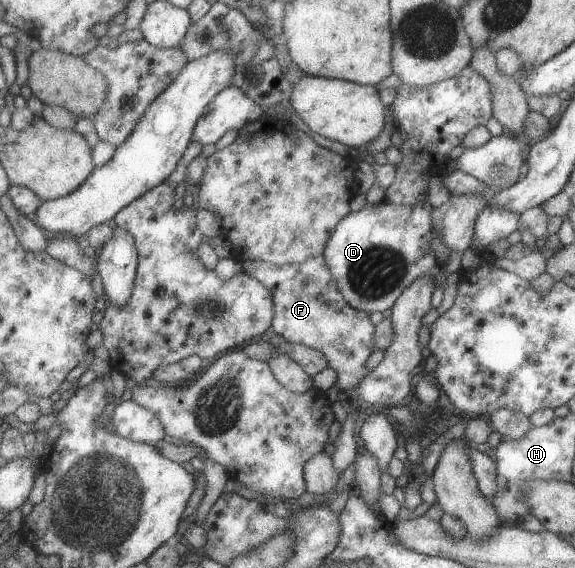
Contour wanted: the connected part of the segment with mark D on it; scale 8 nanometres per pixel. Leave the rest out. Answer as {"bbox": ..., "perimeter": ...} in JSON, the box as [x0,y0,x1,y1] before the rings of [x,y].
{"bbox":[322,201,445,315],"perimeter":[[[383,201],[374,206],[366,204],[358,212],[348,212],[346,217],[336,224],[334,232],[330,234],[326,242],[322,256],[336,288],[351,308],[363,311],[367,315],[374,312],[382,313],[394,305],[406,286],[409,286],[418,276],[436,278],[438,285],[441,281],[444,283],[445,278],[442,274],[444,268],[430,250],[430,238],[432,238],[430,213],[432,210],[428,201],[418,202],[414,206],[394,206]]]}

